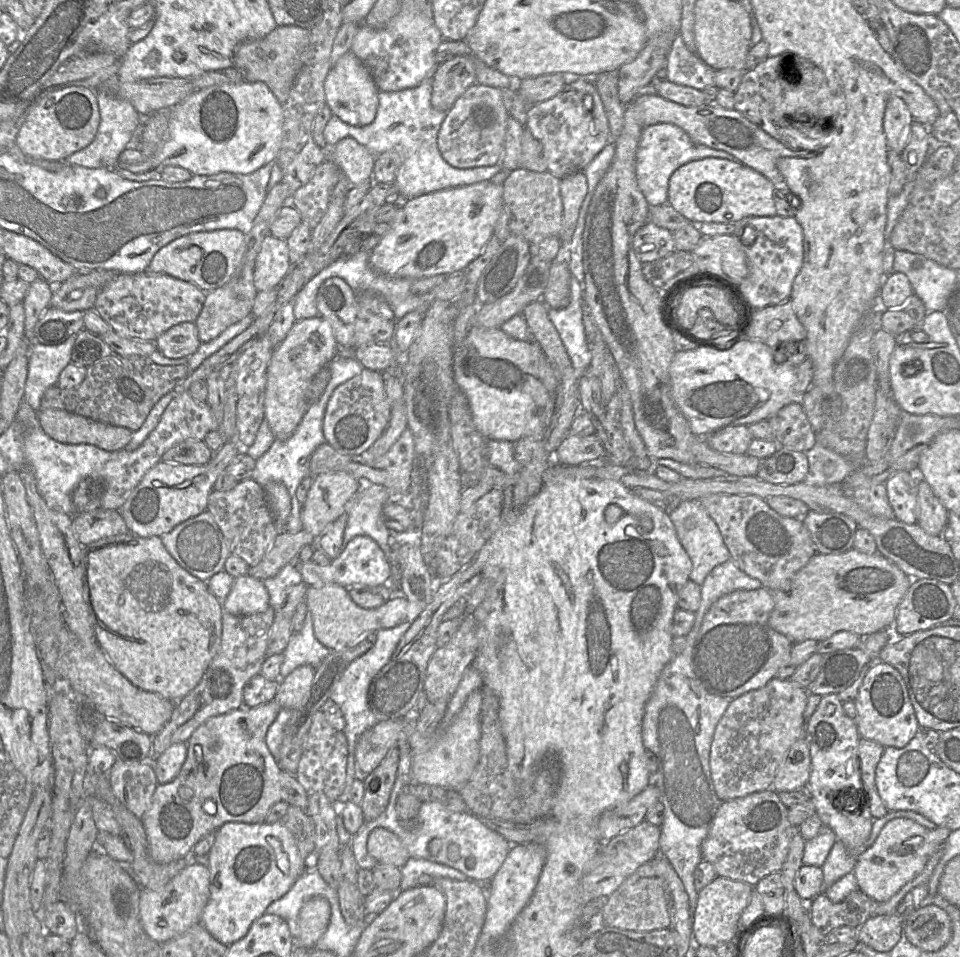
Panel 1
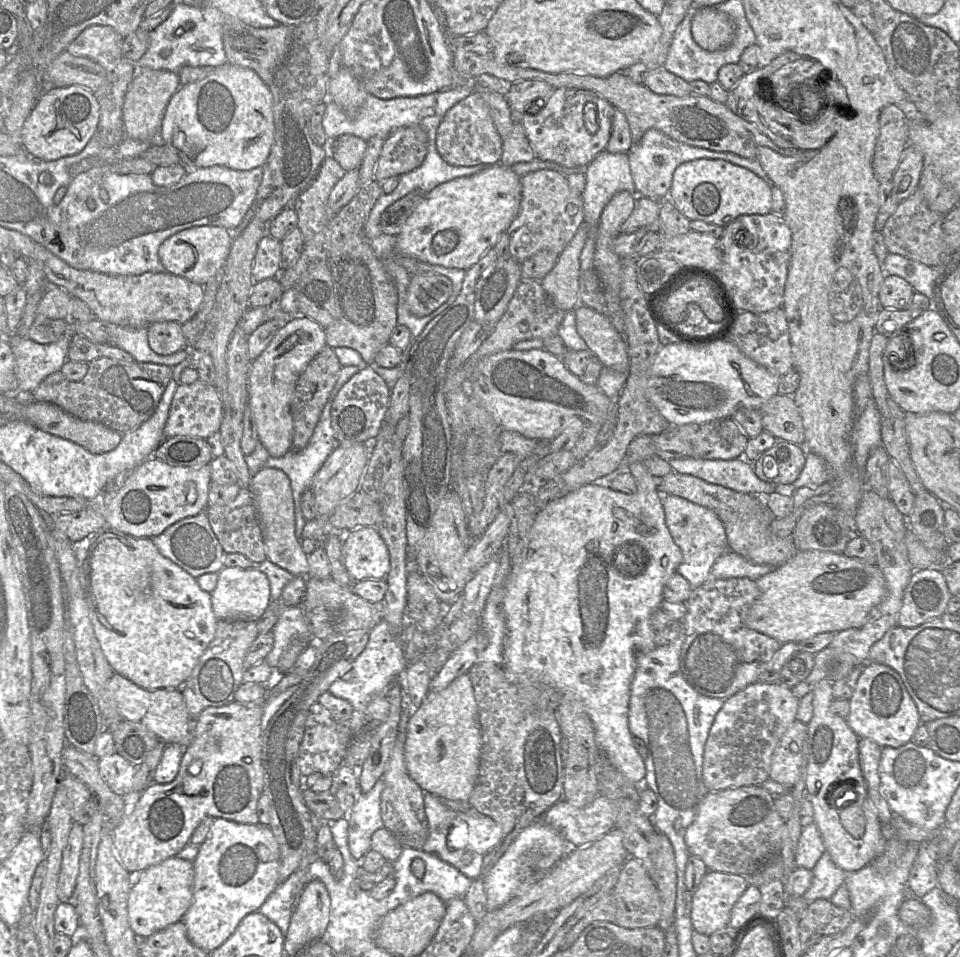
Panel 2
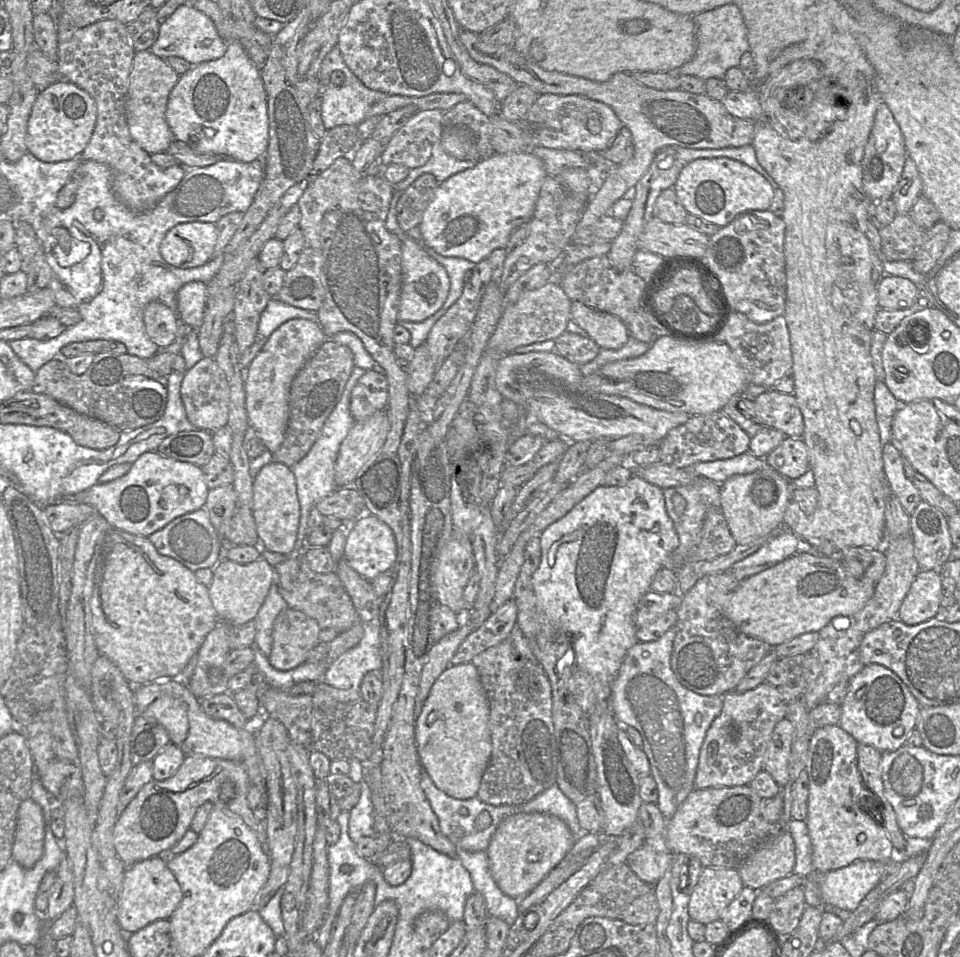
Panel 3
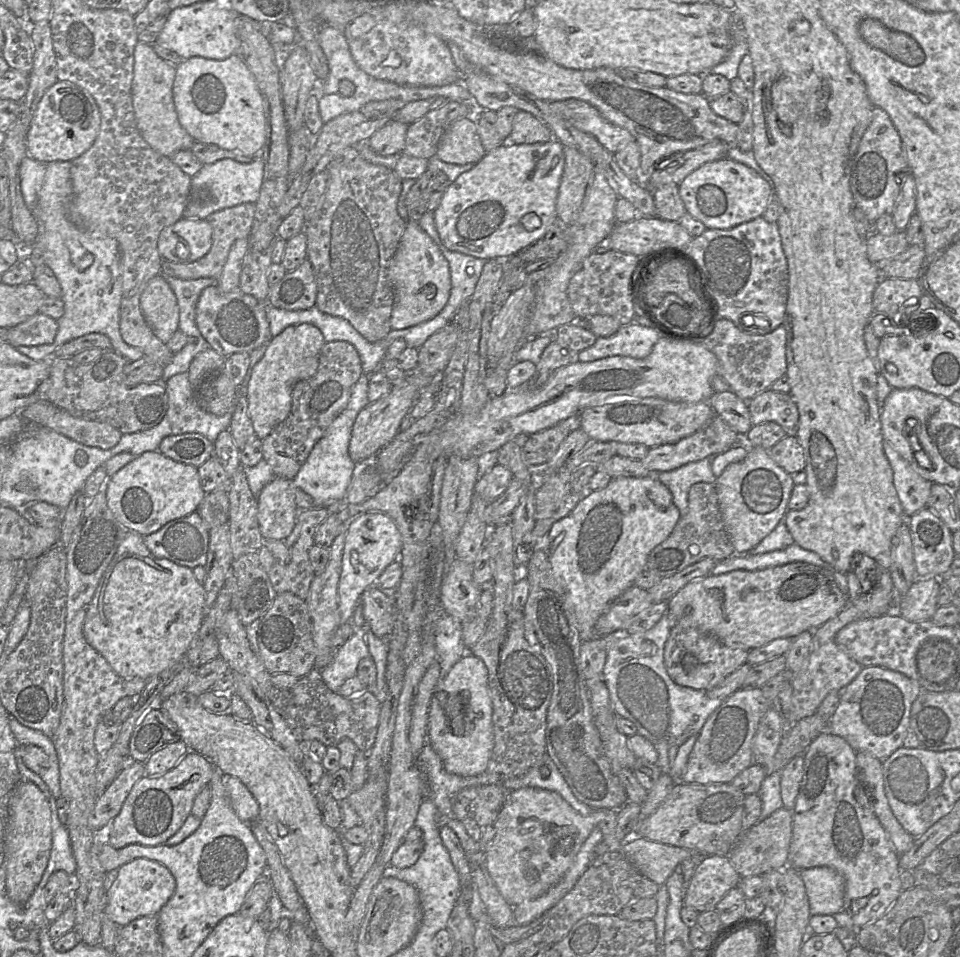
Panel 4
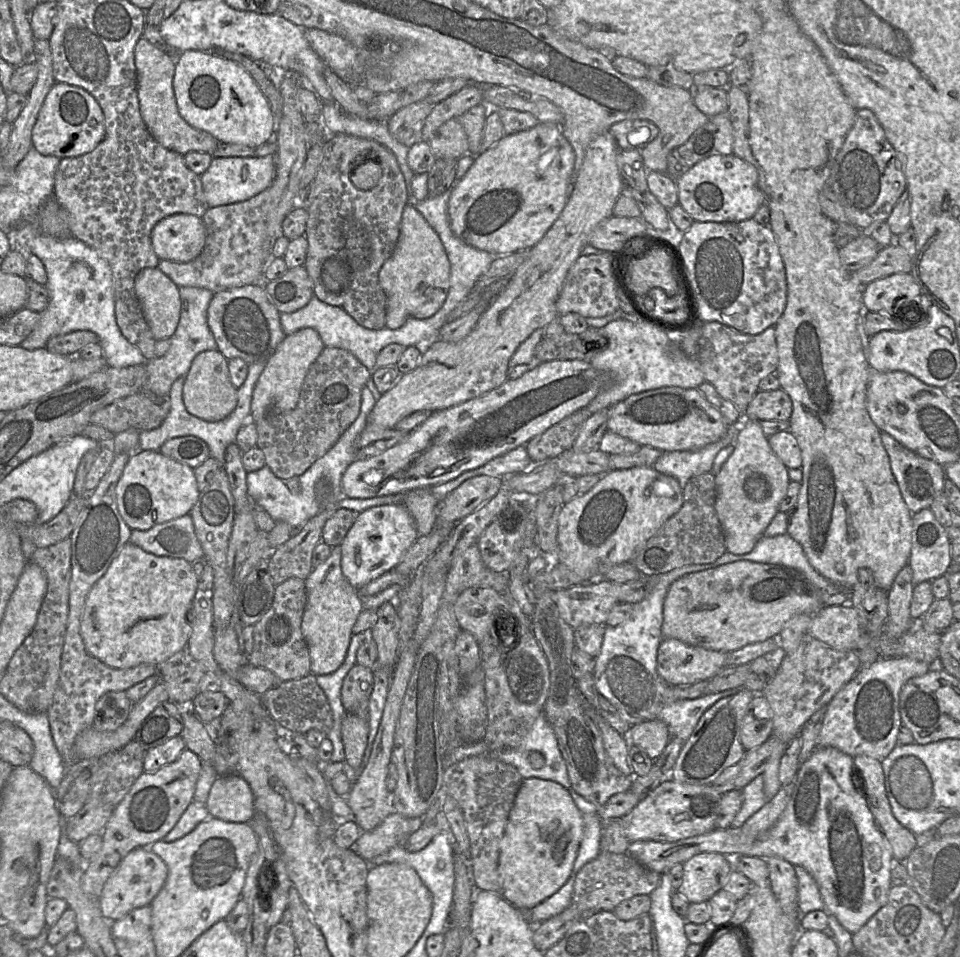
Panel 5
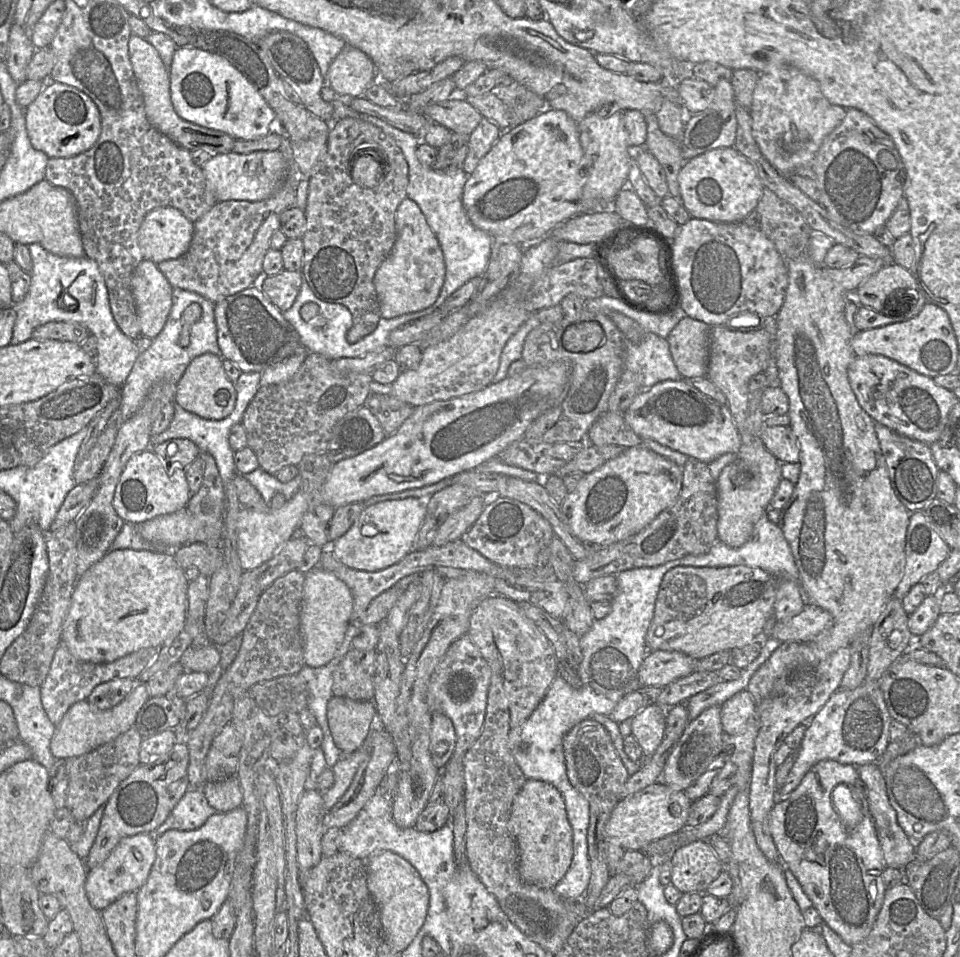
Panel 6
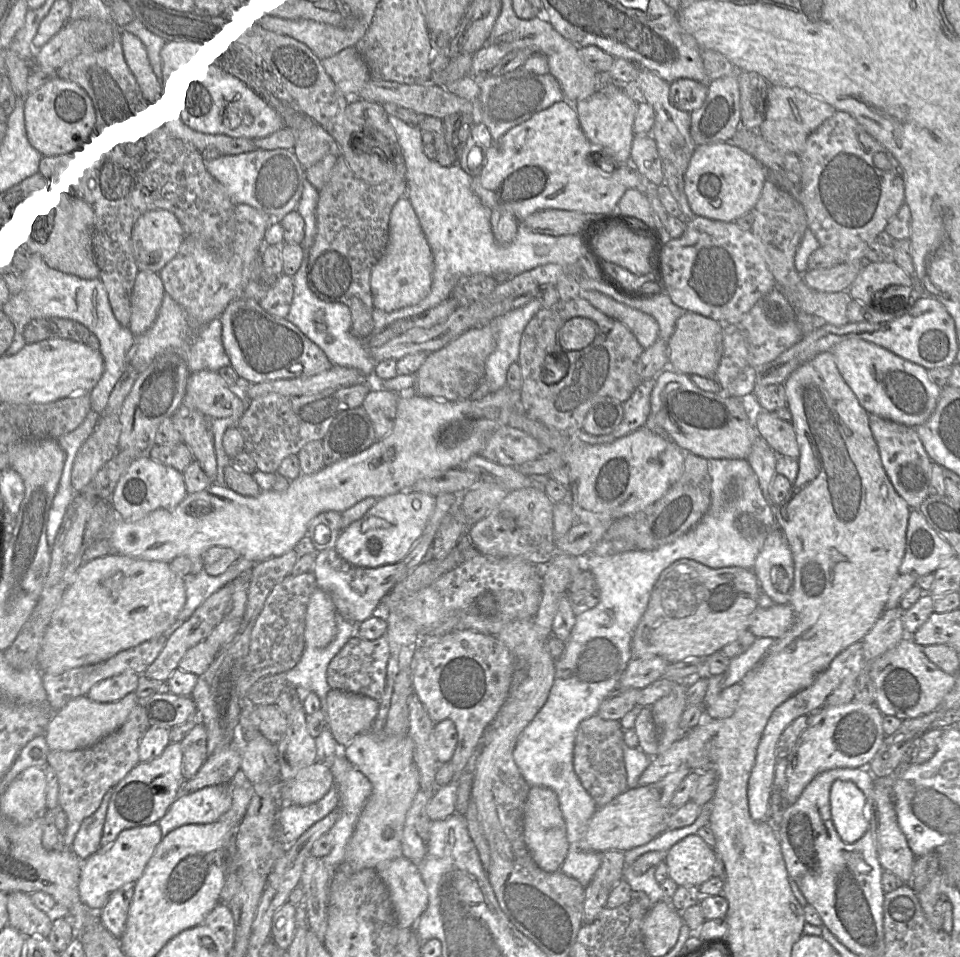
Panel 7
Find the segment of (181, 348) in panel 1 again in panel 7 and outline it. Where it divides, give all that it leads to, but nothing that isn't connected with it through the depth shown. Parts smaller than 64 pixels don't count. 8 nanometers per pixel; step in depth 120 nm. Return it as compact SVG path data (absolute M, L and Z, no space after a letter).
M138 271L131 295L129 329L134 336L146 332L156 320L165 294L161 277L156 272Z

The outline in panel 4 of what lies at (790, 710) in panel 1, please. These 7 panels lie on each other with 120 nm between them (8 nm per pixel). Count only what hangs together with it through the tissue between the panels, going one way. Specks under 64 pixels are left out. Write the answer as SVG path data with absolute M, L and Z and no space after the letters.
M742 688L708 717L689 755L681 782L685 784L726 784L753 763L752 741L762 716L771 708L761 688Z

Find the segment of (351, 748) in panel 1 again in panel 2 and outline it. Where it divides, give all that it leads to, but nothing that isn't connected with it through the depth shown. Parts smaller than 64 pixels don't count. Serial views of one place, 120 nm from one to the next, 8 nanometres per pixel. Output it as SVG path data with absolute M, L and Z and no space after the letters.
M382 620L369 631L369 640L364 650L346 667L344 674L330 685L329 692L347 700L352 705L353 711L365 713L369 701L395 685L395 680L408 665L401 635L397 636L391 626Z

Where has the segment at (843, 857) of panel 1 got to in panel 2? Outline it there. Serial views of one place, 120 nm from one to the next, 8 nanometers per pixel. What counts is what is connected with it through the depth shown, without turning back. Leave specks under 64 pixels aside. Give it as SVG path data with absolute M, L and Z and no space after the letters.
M824 852L812 869L813 879L803 899L811 903L816 899L829 900L844 883L846 872L832 861L828 852Z

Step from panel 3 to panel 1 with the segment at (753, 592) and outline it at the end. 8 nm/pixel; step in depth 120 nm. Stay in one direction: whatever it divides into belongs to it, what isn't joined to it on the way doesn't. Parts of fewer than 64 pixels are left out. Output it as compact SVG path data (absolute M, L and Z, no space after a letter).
M853 548L841 554L816 553L797 572L788 591L769 591L774 600L774 608L768 623L773 630L783 634L793 643L826 640L839 631L851 632L860 637L885 629L892 629L893 632L898 606L911 581L912 578L877 552L864 554Z

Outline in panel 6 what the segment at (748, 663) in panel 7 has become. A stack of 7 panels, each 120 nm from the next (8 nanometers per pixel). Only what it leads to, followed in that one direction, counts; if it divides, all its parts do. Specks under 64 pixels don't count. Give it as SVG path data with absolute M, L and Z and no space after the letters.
M768 638L760 651L759 656L745 669L741 669L741 676L737 680L722 681L689 698L686 702L689 721L693 721L704 710L712 706L721 706L738 692L747 689L753 674L767 661L771 654L782 642L774 638Z

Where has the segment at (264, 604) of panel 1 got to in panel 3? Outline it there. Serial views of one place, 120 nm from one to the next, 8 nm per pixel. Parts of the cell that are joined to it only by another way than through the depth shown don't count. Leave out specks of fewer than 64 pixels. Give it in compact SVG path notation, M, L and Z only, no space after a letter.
M221 558L214 567L214 577L208 587L209 595L220 621L230 625L241 625L253 621L262 606L272 584L279 576L264 558L250 564L238 564Z

